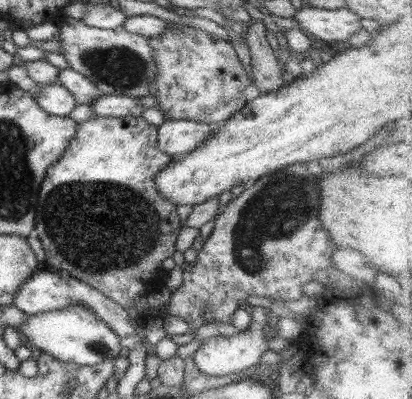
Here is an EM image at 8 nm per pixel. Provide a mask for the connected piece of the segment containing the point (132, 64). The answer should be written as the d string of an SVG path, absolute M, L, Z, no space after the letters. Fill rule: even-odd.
M65 18L60 27L59 41L58 52L65 58L68 68L91 81L100 95L135 98L148 95L156 67L145 37L127 33L121 27L96 29L84 25L80 20Z

